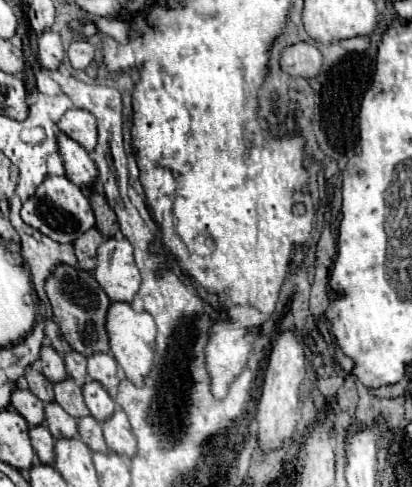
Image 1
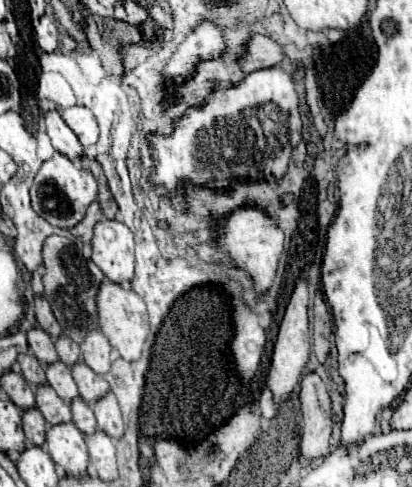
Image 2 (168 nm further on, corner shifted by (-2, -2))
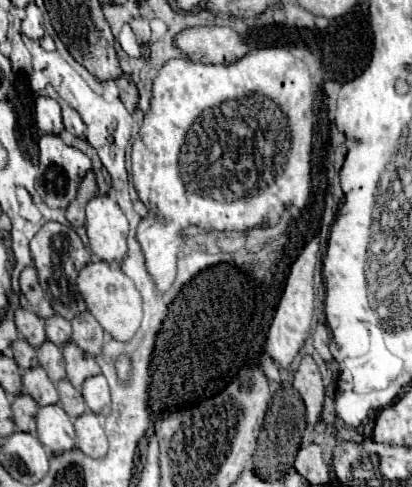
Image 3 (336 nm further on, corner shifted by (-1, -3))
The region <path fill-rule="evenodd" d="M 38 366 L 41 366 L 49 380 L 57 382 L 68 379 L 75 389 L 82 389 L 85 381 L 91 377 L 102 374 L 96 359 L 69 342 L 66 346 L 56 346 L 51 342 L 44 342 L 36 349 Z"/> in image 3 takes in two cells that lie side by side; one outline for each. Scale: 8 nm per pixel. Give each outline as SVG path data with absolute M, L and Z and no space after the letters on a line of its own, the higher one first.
M46 341L39 346L39 349L36 349L36 353L39 362L38 366L45 370L51 382L57 385L57 382L67 379L62 347Z
M75 342L67 343L66 346L62 346L62 349L67 379L75 389L81 390L87 379L102 374L96 359L90 354L83 353Z

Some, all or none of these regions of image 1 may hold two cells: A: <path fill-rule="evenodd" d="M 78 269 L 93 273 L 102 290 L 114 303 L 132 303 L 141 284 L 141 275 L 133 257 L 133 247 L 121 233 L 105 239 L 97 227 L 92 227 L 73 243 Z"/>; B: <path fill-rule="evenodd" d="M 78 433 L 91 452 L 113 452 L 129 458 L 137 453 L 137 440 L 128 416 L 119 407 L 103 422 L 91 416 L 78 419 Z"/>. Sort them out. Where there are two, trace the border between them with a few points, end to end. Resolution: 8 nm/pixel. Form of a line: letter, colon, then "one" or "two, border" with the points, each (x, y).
A: two, border (105, 239), (96, 249), (96, 264), (93, 272)
B: two, border (103, 422), (101, 424), (102, 437), (109, 451)

